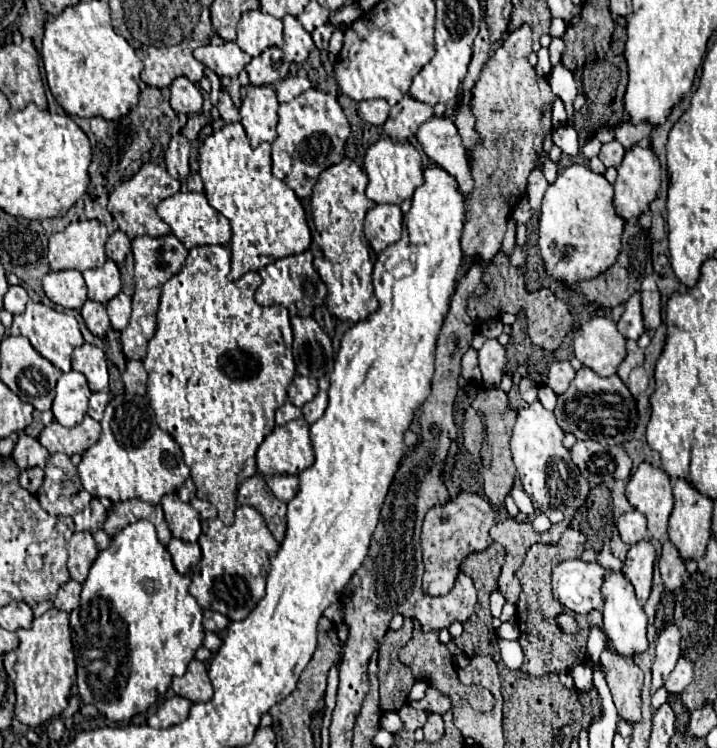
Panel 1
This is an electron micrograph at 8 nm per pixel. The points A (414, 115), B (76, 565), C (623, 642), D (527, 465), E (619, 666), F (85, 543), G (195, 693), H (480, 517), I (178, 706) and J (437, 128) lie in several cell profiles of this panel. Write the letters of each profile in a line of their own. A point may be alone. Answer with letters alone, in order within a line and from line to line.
A
B F
C
D
E
G
H
I
J

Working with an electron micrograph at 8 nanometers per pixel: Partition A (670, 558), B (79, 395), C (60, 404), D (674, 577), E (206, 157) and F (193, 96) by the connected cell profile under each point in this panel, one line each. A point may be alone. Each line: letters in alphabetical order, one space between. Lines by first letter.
A D
B C
E
F

